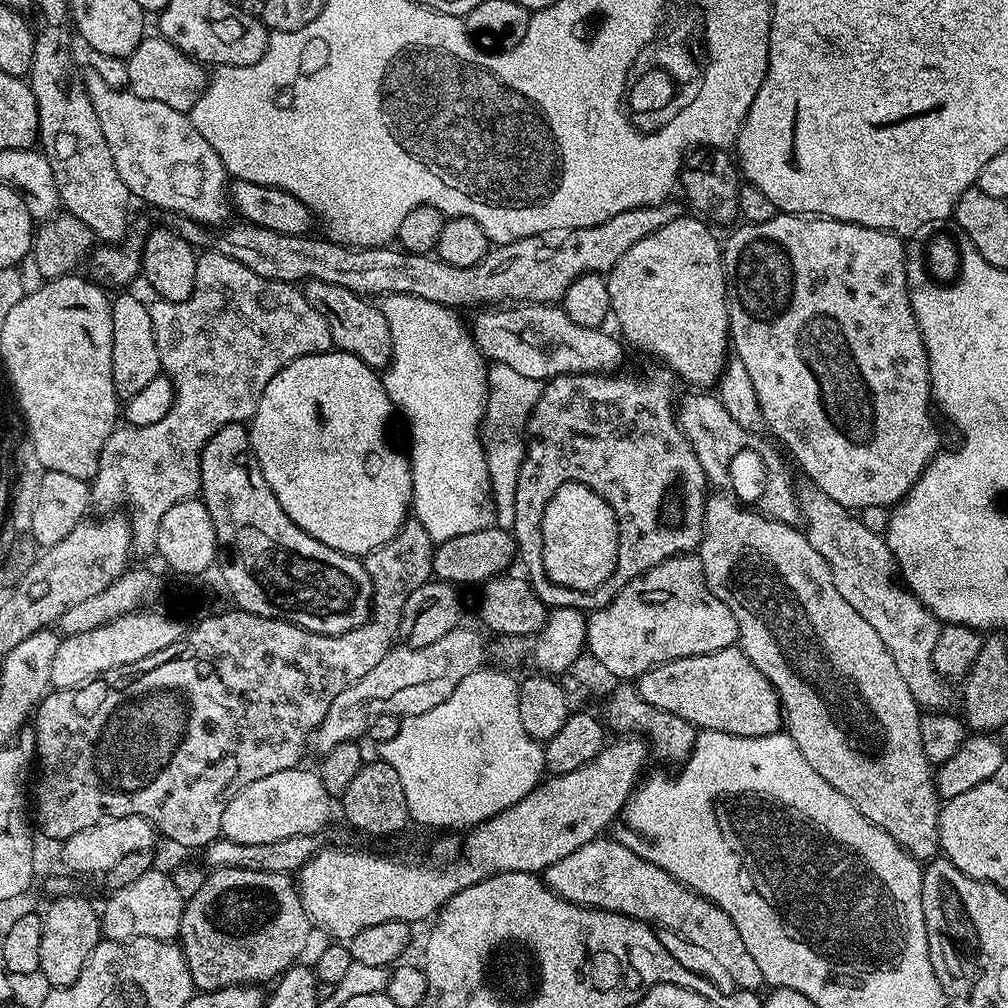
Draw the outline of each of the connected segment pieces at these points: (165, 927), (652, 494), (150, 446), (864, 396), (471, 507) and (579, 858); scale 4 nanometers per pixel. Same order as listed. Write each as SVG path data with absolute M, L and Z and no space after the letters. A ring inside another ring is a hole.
M153 866L126 886L115 889L112 896L102 904L100 927L109 940L133 940L134 938L154 938L155 940L175 941L180 934L180 923L186 901L180 894L171 875L159 872Z
M620 375L553 376L543 385L540 400L528 420L528 448L524 451L522 470L518 470L518 490L514 490L514 526L510 531L516 540L518 564L524 567L522 572L528 585L532 587L534 594L538 594L538 598L542 598L544 604L552 608L604 608L631 580L671 556L695 553L704 538L704 510L701 507L706 499L704 471L702 462L698 462L698 454L694 454L688 437L676 422L671 386L664 380L631 380L628 376ZM676 480L680 483L681 498L688 500L694 507L685 510L677 528L672 524L664 524L664 516L660 513L664 508L664 499L675 486ZM564 482L584 483L590 490L596 491L613 508L620 524L617 565L604 584L593 592L560 588L552 584L544 574L543 511L554 497L555 490Z
M211 250L205 252L205 256L203 253L196 257L194 291L192 291L190 298L186 298L182 302L170 302L169 300L156 298L153 299L154 302L151 301L148 304L150 322L154 326L156 343L161 346L172 344L174 351L184 352L184 392L177 391L173 395L172 405L166 414L166 418L161 418L158 422L154 422L154 426L142 426L141 428L133 428L131 426L117 427L110 434L110 438L106 438L106 446L102 446L98 470L90 484L90 500L95 507L97 504L98 507L104 508L100 510L126 510L128 522L132 526L132 550L137 557L139 555L153 555L156 552L158 526L162 526L162 514L166 514L166 510L170 510L170 506L174 506L183 500L193 499L199 493L200 455L206 446L206 442L210 442L210 438L217 430L223 424L244 424L251 421L253 414L258 410L258 402L262 398L262 390L266 390L270 378L274 378L274 374L278 374L278 370L282 370L287 364L294 362L298 358L311 356L314 352L326 352L333 347L330 326L326 326L326 318L322 318L322 314L318 314L318 310L314 310L314 306L310 306L310 302L306 302L303 291L297 285L278 282L270 278L262 278L258 274L254 274L254 270L242 266L242 262L238 262L234 258Z
M777 214L770 218L770 222L758 222L750 224L747 222L739 225L741 228L722 244L722 255L724 258L724 281L728 287L728 330L730 333L730 344L734 349L735 359L746 362L746 371L749 372L751 380L754 382L754 394L758 394L758 406L762 406L762 414L767 429L776 434L777 438L792 451L794 459L800 463L800 468L805 472L807 479L813 484L817 484L822 490L822 494L830 494L834 502L838 502L844 508L861 510L860 508L884 508L895 506L904 499L905 494L912 488L912 483L920 477L925 466L929 464L932 457L941 451L940 432L936 429L936 424L932 421L932 416L928 413L930 408L930 385L928 382L928 356L924 353L924 343L918 330L918 322L914 318L914 310L910 306L908 297L908 283L906 282L906 258L904 250L905 241L894 232L884 232L880 228L867 228L861 224L851 224L845 220L829 220L822 216L801 216L799 214Z
M389 294L379 301L380 312L390 326L392 362L382 379L388 399L397 413L404 415L408 440L412 443L412 506L414 519L426 526L433 545L460 534L490 527L496 519L492 501L490 470L486 470L486 454L482 439L484 407L488 401L488 364L472 340L469 325L459 320L453 309L438 302L426 302L410 294Z
M597 838L586 842L586 846L578 846L574 854L566 854L566 858L558 858L558 862L544 869L542 879L555 896L560 896L572 904L583 904L585 908L621 912L624 916L632 916L649 925L662 942L662 946L666 946L666 950L670 950L670 954L678 958L678 962L682 962L686 970L705 976L720 992L756 990L764 984L764 975L762 970L758 970L758 962L750 958L734 922L717 904L711 904L706 897L693 892L666 870L638 858L638 854L634 854L614 838L604 839Z

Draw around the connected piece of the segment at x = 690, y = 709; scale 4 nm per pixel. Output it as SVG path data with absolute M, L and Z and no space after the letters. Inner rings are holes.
M739 646L714 650L701 656L687 656L660 664L643 672L635 681L635 690L650 706L661 708L683 720L689 720L697 729L725 732L731 736L769 736L782 728L780 699L772 683L744 656Z

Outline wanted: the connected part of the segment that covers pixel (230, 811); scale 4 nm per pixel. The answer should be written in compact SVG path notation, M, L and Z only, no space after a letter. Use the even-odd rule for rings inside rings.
M304 766L290 770L278 770L278 774L266 774L258 782L250 782L226 806L220 827L223 839L246 842L246 846L258 846L258 842L282 842L282 838L294 838L294 834L320 834L332 816L333 797L326 794L319 775L307 772Z

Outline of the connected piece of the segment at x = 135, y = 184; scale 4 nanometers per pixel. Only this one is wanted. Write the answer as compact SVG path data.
M93 72L85 77L86 95L94 114L98 114L102 134L106 134L114 166L118 166L118 174L122 174L122 182L126 182L133 197L164 212L177 212L177 217L195 220L201 226L223 225L230 216L226 191L230 177L214 146L198 134L191 119L157 100L138 98L133 92L106 86Z

